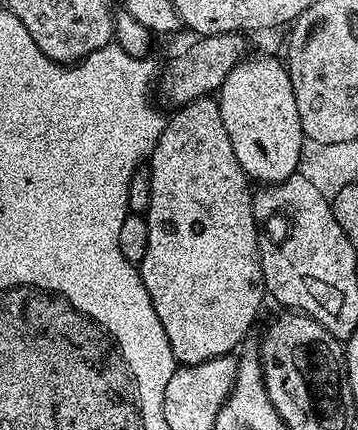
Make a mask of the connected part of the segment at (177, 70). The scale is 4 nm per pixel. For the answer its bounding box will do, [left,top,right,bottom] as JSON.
[156,33,247,108]

